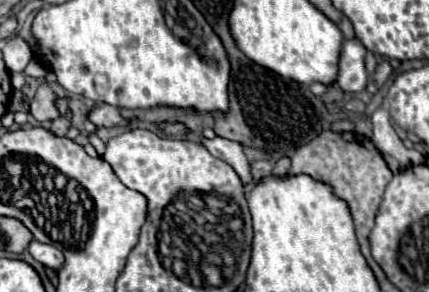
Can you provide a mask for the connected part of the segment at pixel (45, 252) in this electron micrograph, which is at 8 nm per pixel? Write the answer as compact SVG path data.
M32 240L30 246L28 246L28 250L30 250L30 254L32 254L38 262L42 262L42 264L48 266L48 268L60 270L60 266L64 264L64 254L62 254L56 246L52 246L52 244L42 244L42 242L38 242L38 240Z

